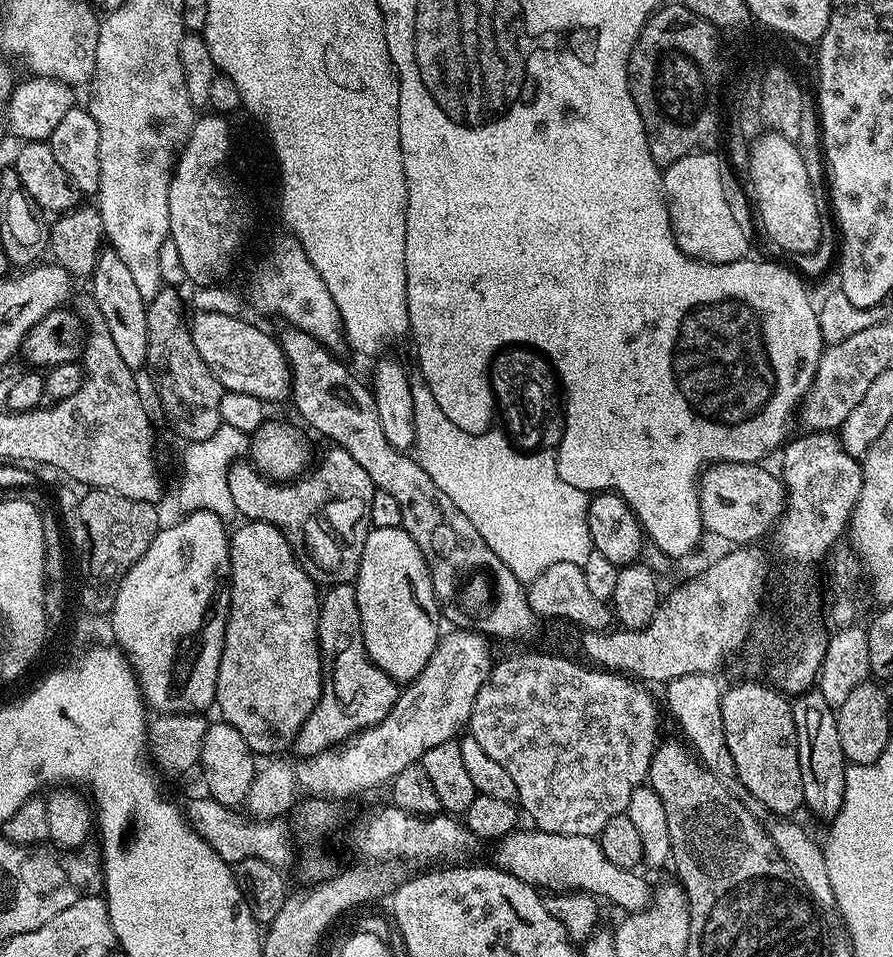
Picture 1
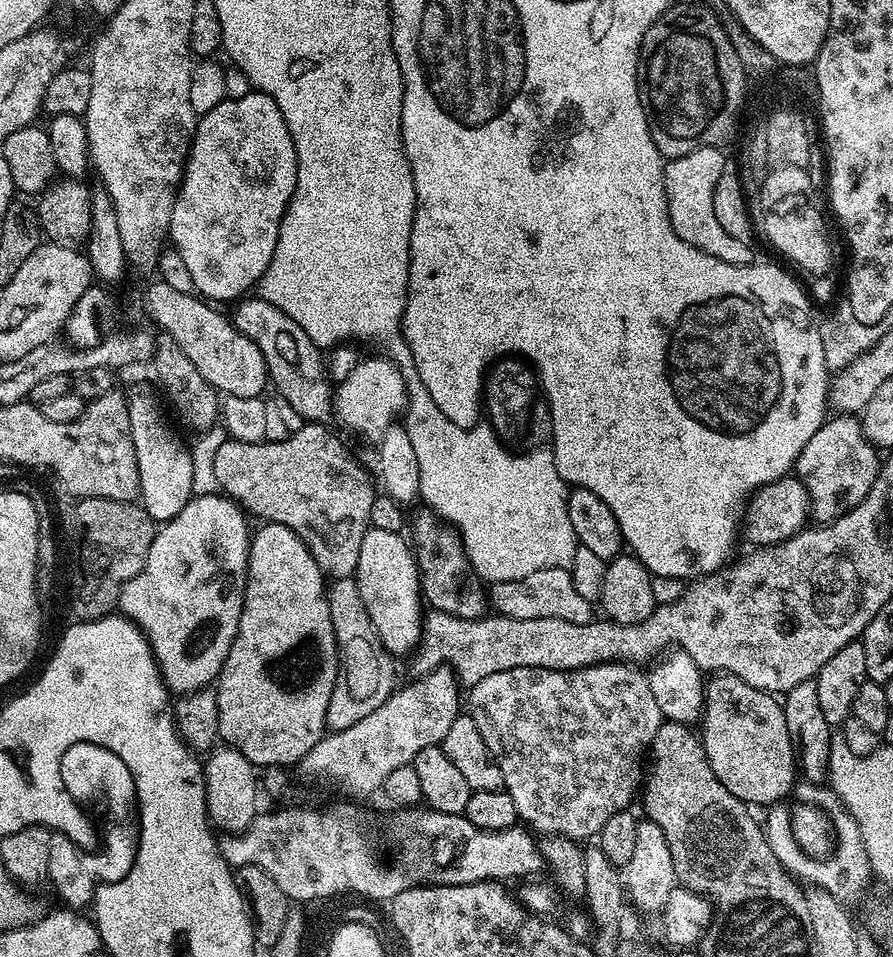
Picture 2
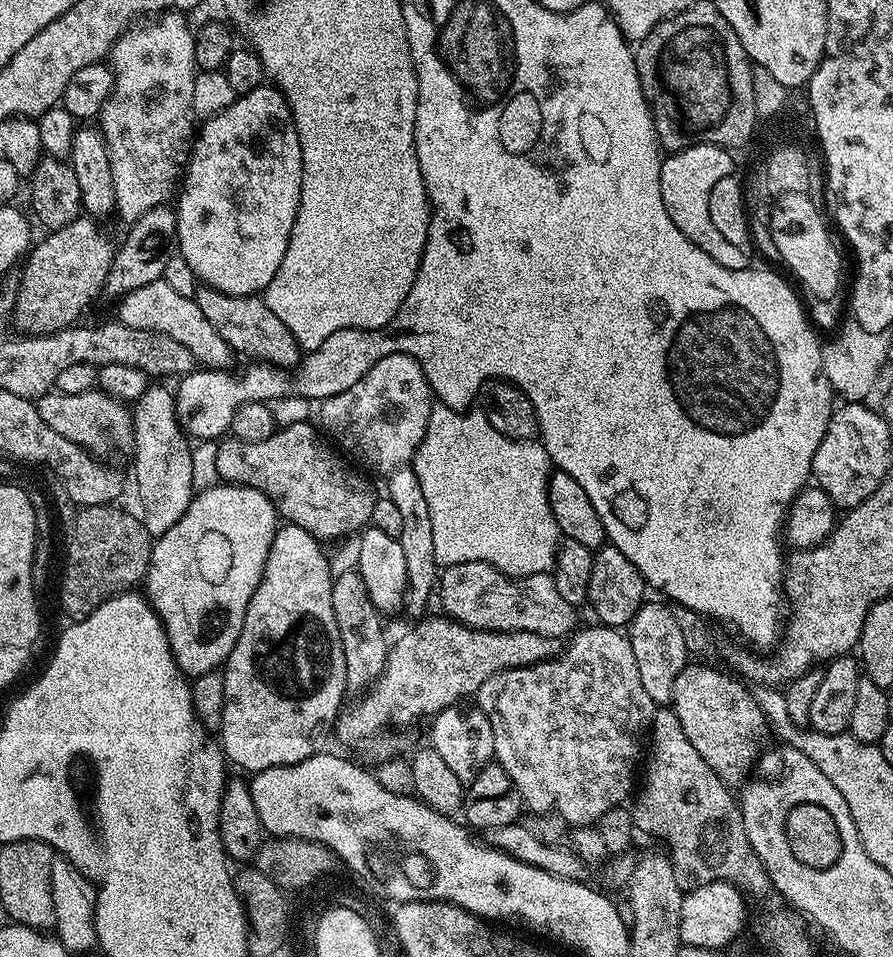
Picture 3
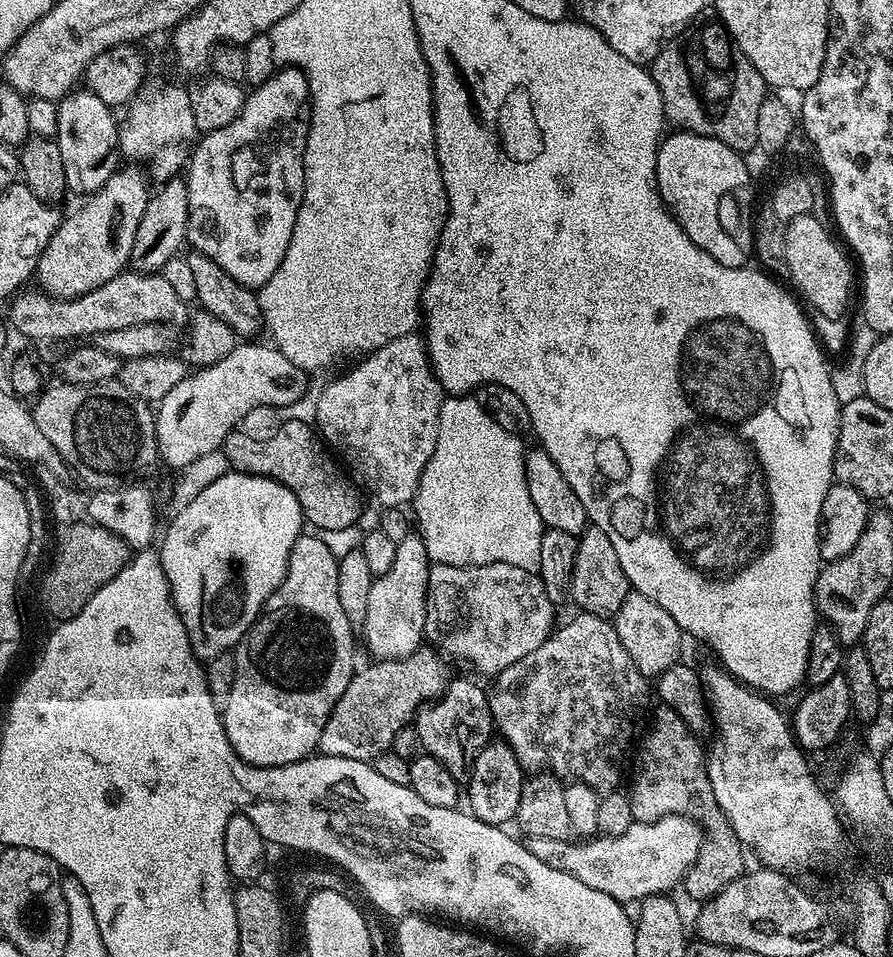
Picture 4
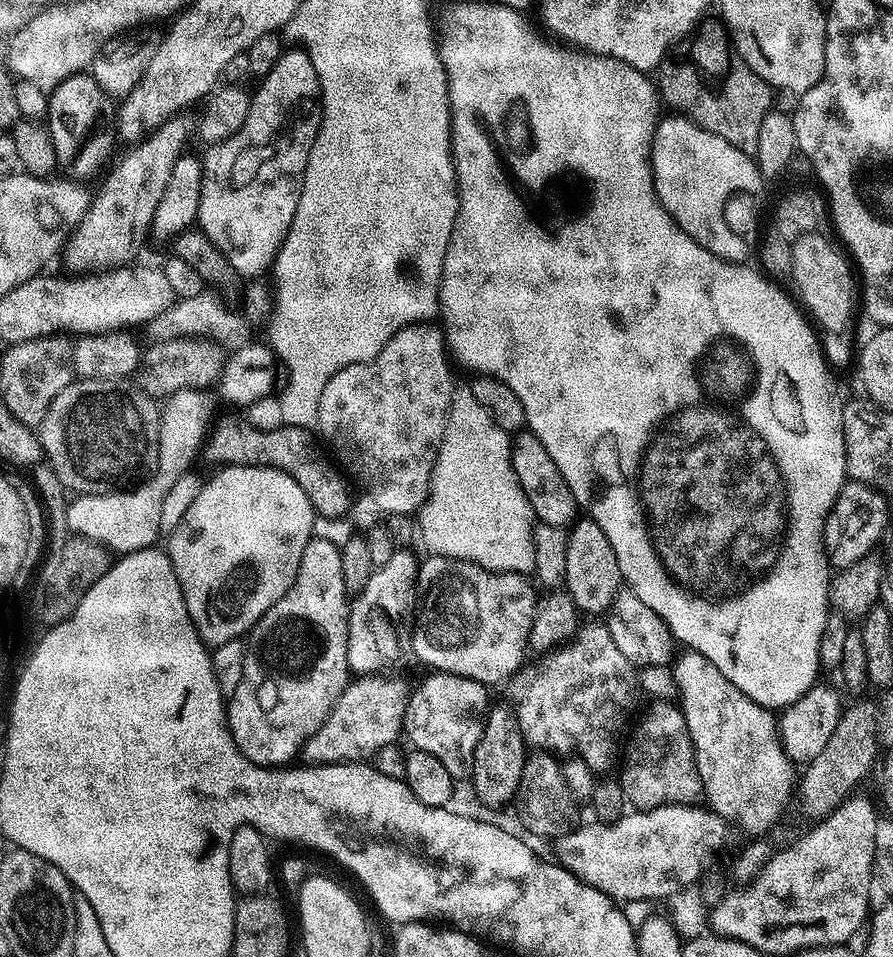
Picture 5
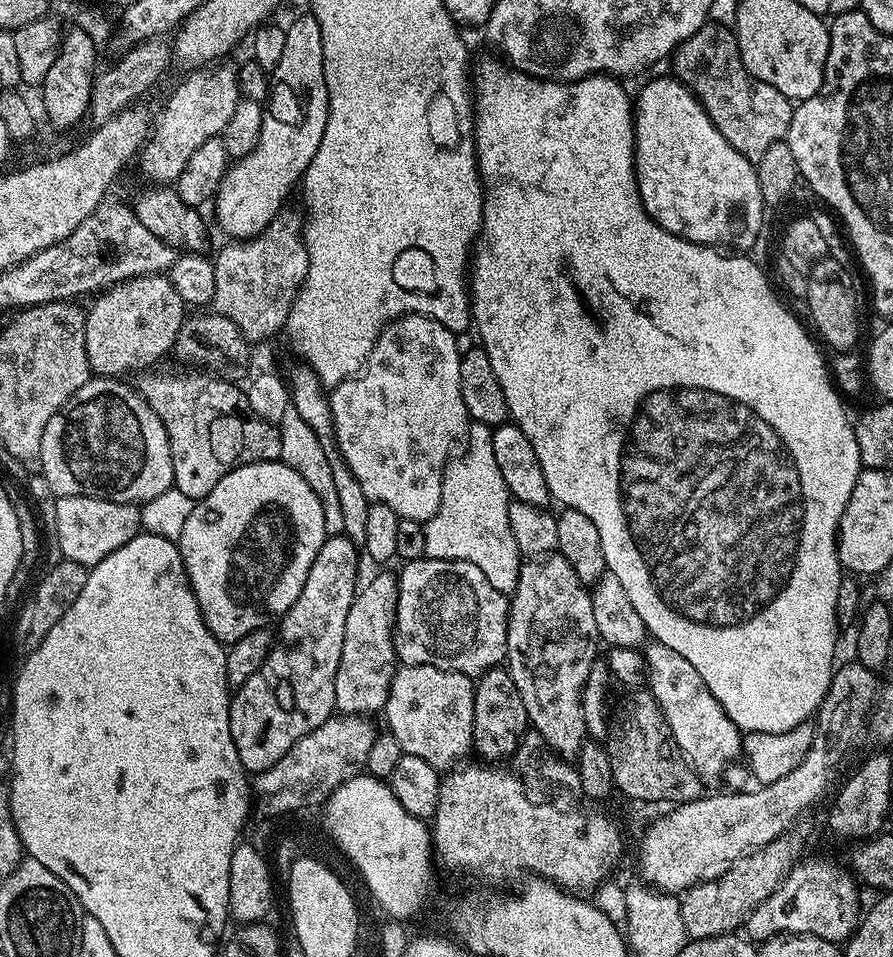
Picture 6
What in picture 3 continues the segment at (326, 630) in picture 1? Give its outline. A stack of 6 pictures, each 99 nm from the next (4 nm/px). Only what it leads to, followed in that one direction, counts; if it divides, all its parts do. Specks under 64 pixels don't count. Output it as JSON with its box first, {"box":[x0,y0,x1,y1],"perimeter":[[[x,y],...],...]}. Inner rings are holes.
{"box":[332,571,389,693],"perimeter":[[[359,571],[347,572],[335,577],[332,582],[334,598],[334,618],[338,618],[338,634],[342,634],[342,650],[346,654],[346,682],[348,692],[363,693],[371,688],[380,677],[386,666],[389,637],[384,637],[382,614],[370,602],[370,593],[366,590],[366,582],[360,577]]]}

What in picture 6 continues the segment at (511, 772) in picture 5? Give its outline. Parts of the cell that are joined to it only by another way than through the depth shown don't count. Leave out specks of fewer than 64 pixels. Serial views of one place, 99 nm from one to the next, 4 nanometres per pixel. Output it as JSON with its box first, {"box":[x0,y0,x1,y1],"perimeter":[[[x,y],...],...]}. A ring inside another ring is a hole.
{"box":[472,666,530,762],"perimeter":[[[497,666],[486,670],[475,681],[474,694],[474,730],[472,746],[475,755],[488,762],[500,762],[503,756],[515,757],[516,747],[530,725],[526,706],[522,706],[522,694],[518,694],[518,686],[514,686],[514,678],[507,667]]]}

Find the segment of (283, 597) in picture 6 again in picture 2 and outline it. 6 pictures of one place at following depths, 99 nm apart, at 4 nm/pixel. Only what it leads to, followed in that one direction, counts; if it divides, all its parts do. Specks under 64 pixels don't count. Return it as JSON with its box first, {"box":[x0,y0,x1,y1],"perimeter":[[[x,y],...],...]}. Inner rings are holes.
{"box":[119,495,248,694],"perimeter":[[[193,495],[185,508],[157,531],[142,570],[122,586],[119,611],[144,631],[169,693],[183,694],[209,687],[219,677],[226,654],[230,654],[248,581],[248,523],[244,509],[227,496]]]}

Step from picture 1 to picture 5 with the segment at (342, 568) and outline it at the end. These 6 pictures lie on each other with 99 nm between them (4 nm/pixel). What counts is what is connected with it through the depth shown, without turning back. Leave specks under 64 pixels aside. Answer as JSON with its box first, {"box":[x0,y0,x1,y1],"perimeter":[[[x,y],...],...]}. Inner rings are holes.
{"box":[202,415,352,517],"perimeter":[[[243,415],[224,416],[216,425],[211,425],[202,448],[202,456],[204,454],[210,463],[216,464],[215,466],[244,464],[248,468],[282,470],[290,474],[290,478],[294,478],[294,482],[298,482],[302,490],[306,490],[306,498],[312,503],[312,509],[317,516],[347,517],[348,507],[352,504],[352,496],[348,493],[349,481],[327,455],[324,457],[312,445],[312,440],[308,436],[311,435],[302,428],[285,426],[267,432],[258,430],[258,426],[250,426],[250,422]]]}

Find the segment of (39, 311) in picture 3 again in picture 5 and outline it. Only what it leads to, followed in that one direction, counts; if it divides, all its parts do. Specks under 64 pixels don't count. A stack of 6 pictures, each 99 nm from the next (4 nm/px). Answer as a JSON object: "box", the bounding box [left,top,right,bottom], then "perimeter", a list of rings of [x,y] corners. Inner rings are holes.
{"box":[70,114,194,270],"perimeter":[[[177,114],[169,118],[165,124],[160,124],[153,130],[149,132],[143,140],[139,141],[135,146],[129,147],[127,149],[128,153],[117,162],[116,165],[112,168],[112,173],[104,180],[104,185],[101,186],[97,192],[94,192],[94,195],[91,197],[90,203],[88,205],[88,212],[82,218],[82,222],[76,227],[75,232],[72,233],[70,237],[70,249],[72,248],[72,256],[81,264],[81,269],[84,270],[104,270],[109,266],[124,266],[129,262],[135,261],[132,260],[136,256],[136,251],[144,244],[144,239],[149,239],[150,229],[152,226],[152,219],[154,218],[154,210],[158,210],[158,202],[162,202],[162,194],[166,190],[166,182],[170,179],[170,174],[174,171],[174,162],[178,162],[178,158],[182,155],[185,155],[186,149],[184,148],[188,144],[188,139],[194,136],[194,120],[192,122],[191,118],[188,117],[188,114]]]}

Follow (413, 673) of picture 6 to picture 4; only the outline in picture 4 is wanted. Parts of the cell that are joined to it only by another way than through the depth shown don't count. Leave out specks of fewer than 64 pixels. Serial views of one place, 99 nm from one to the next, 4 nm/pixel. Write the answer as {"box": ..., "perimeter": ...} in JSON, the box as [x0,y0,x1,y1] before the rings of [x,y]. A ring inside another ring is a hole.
{"box":[414,679,494,782],"perimeter":[[[453,679],[444,689],[443,696],[427,706],[421,707],[414,717],[414,729],[420,744],[427,755],[438,758],[450,774],[461,782],[467,782],[472,773],[472,763],[488,741],[493,739],[494,725],[488,692],[480,689],[472,680]]]}

